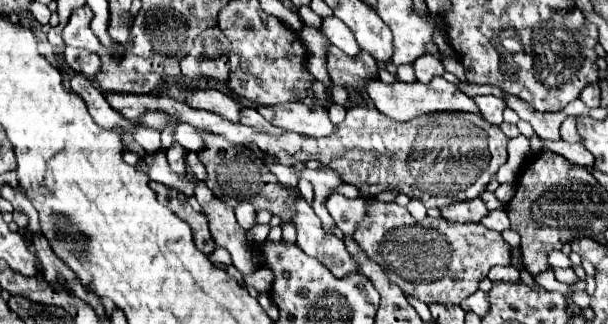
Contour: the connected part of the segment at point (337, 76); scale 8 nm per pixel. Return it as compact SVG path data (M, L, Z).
M329 47L327 71L331 75L333 85L353 87L351 91L365 89L365 81L369 81L377 73L377 63L371 55L341 55L337 47Z

